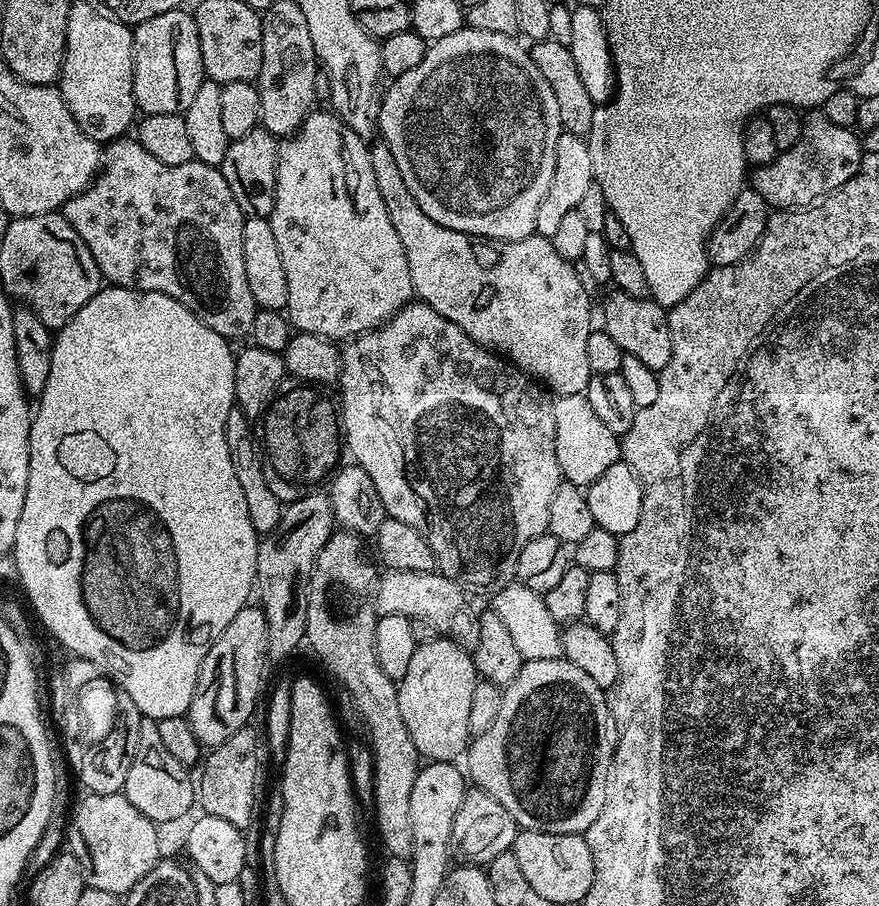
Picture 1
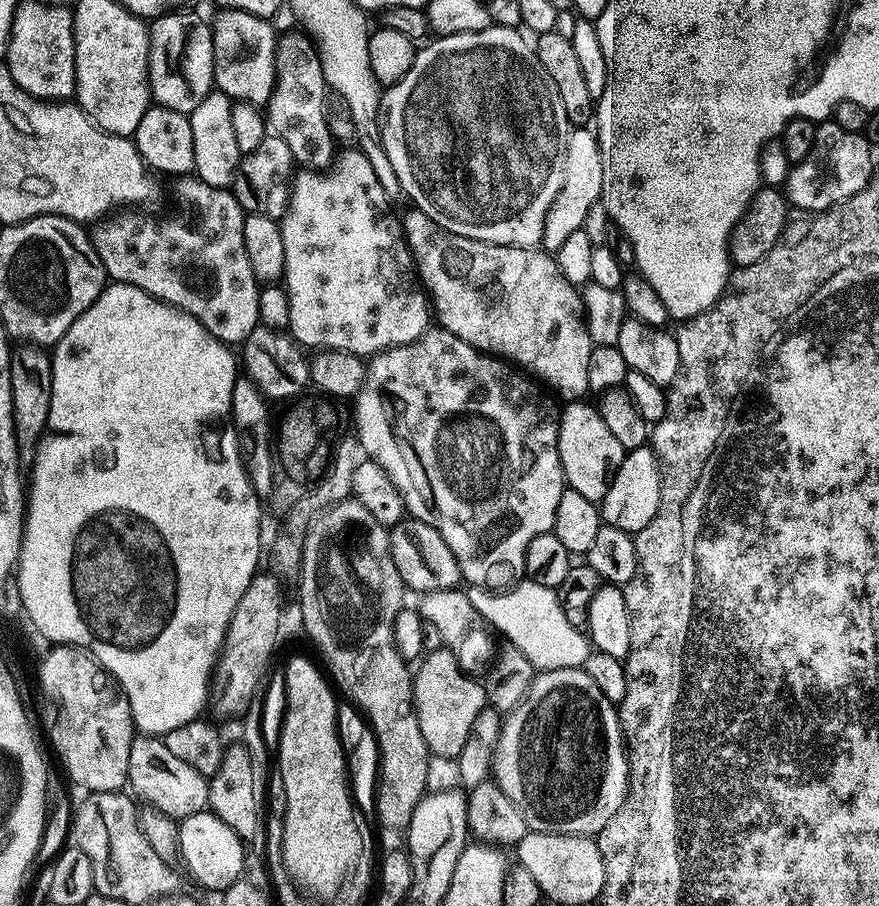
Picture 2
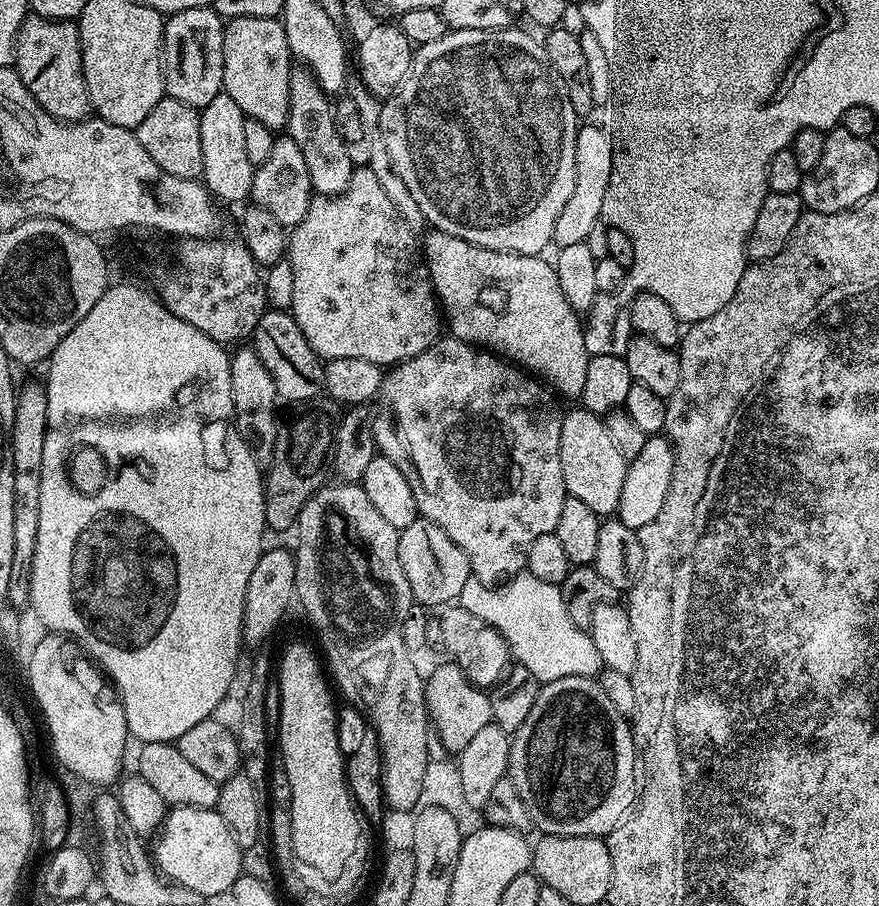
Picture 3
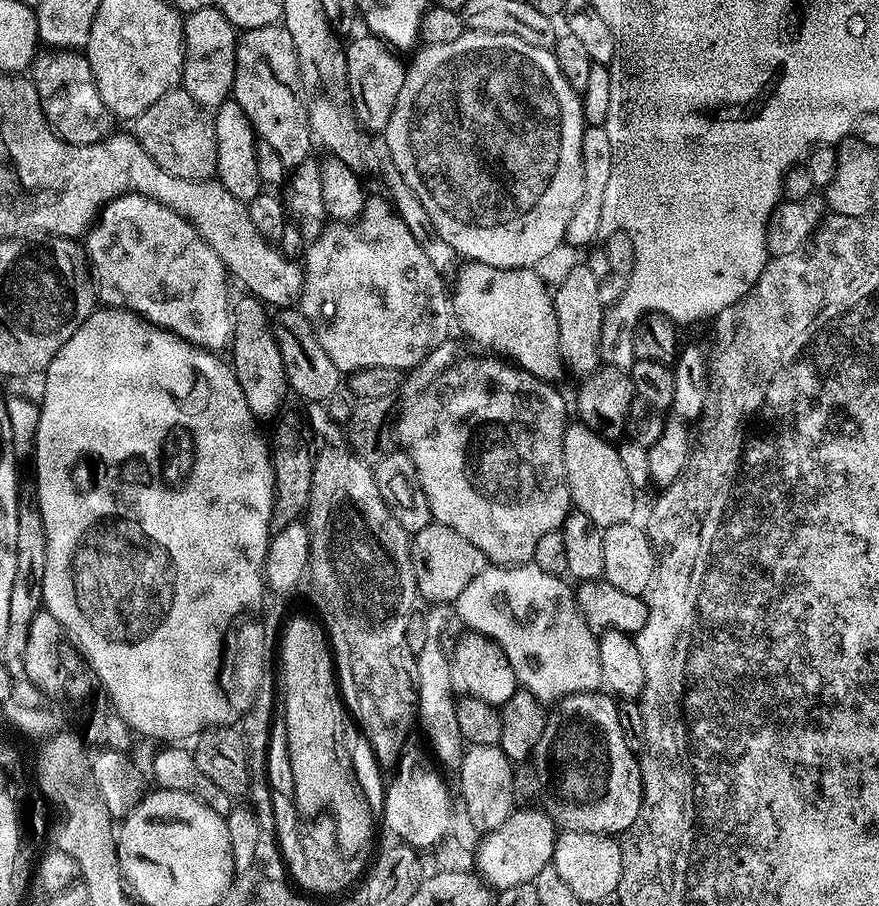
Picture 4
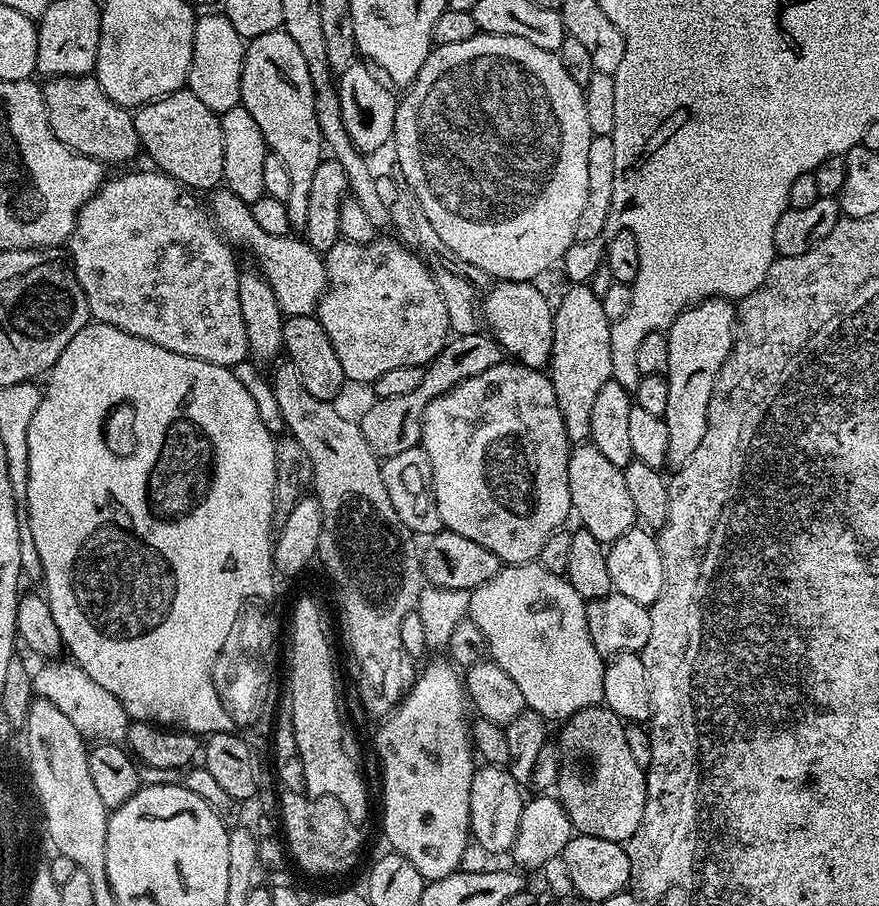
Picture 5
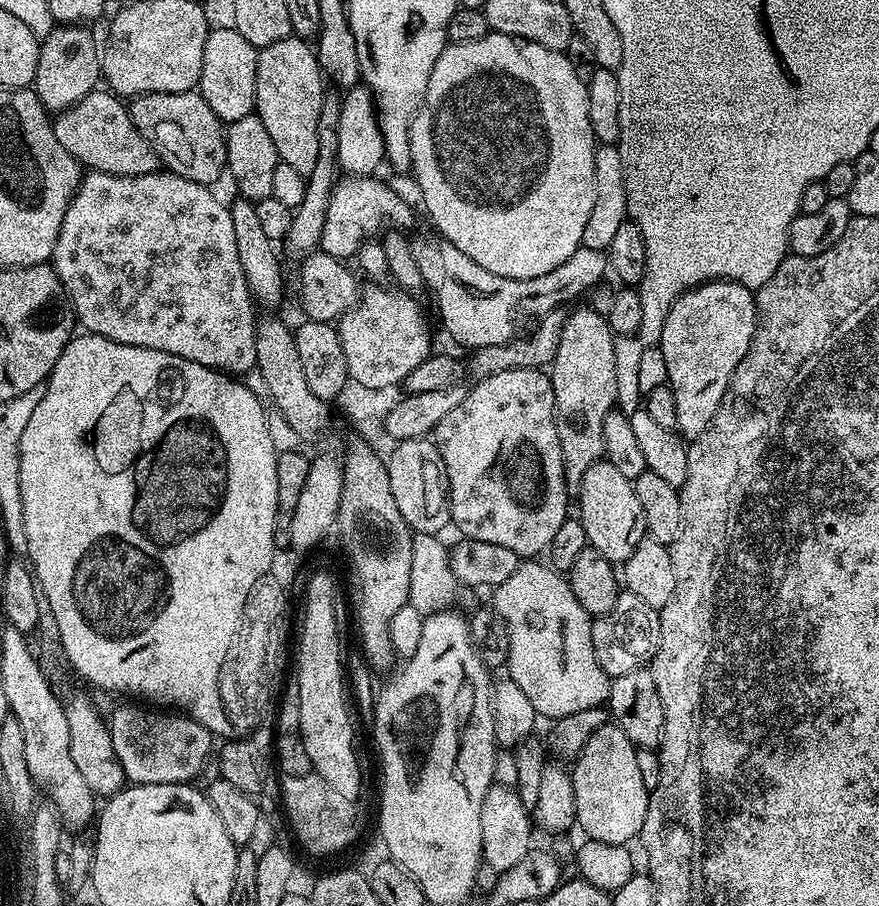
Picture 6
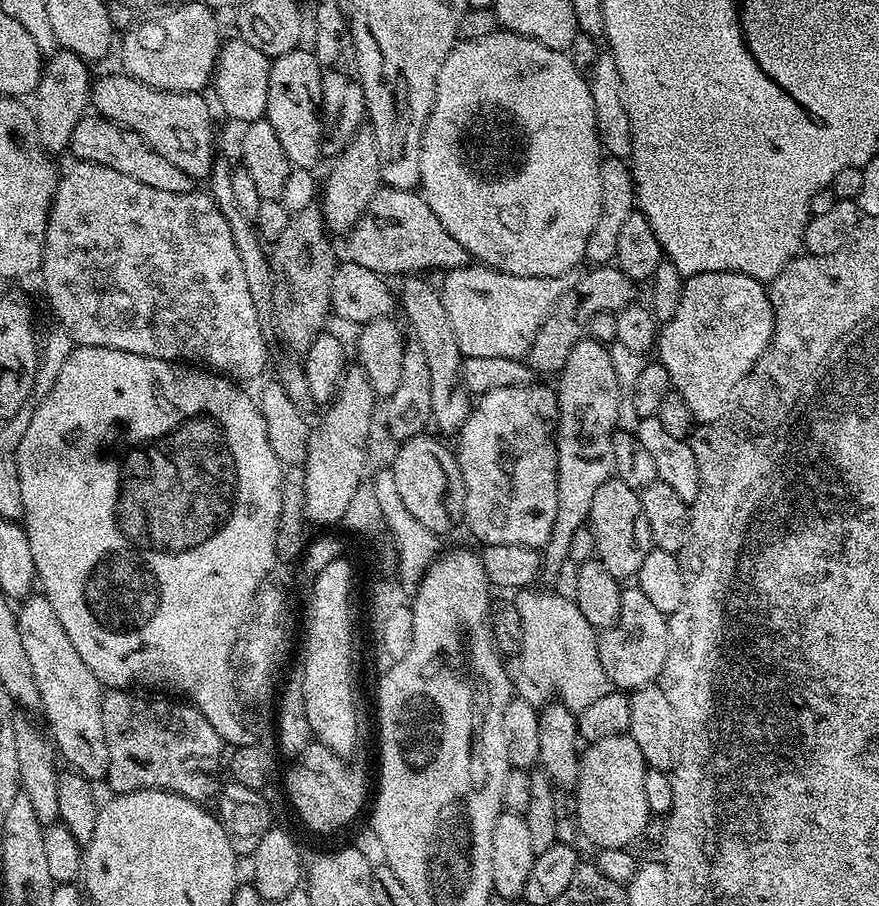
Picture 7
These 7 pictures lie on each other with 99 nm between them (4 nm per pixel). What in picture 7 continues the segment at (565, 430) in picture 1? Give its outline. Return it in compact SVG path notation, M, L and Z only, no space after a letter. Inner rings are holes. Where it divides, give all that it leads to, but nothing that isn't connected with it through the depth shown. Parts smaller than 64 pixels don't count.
M615 478L598 486L598 494L594 494L594 506L590 506L587 527L594 534L596 556L610 570L610 574L617 578L635 577L646 554L654 546L646 514L640 512L639 491Z

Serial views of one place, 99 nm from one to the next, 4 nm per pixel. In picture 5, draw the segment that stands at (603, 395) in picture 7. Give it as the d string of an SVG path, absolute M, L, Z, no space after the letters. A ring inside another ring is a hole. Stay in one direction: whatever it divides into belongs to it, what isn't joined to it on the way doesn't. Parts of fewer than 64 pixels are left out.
M576 282L571 287L572 289L561 298L560 305L558 303L555 305L552 314L552 358L550 361L550 375L552 377L552 385L554 386L554 394L558 398L558 410L562 410L562 422L566 422L566 434L568 435L569 441L584 442L590 437L590 410L594 407L594 398L598 398L598 390L602 390L602 386L606 386L606 382L613 379L614 376L612 366L612 325L606 318L606 310L602 310L600 297L594 294L591 286L584 282Z

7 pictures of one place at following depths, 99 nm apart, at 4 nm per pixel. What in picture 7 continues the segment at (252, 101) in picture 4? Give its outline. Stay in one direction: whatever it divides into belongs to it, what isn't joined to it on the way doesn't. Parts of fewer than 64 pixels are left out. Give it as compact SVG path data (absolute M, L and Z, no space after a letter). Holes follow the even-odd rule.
M307 47L295 48L272 60L264 119L274 126L274 135L294 168L315 169L316 163L322 160L320 147L324 141L324 121L320 119L321 102L322 74L318 70L318 58Z

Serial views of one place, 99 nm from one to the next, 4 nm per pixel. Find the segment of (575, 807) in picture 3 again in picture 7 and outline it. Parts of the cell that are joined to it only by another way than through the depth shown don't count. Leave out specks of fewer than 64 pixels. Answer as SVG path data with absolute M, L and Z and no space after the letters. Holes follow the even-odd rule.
M627 734L614 738L602 738L598 742L588 744L580 757L580 777L574 789L576 795L576 812L574 819L580 826L580 835L586 841L602 848L628 848L631 840L636 840L644 832L650 813L646 806L646 765L642 758L642 750L638 750L638 742Z

